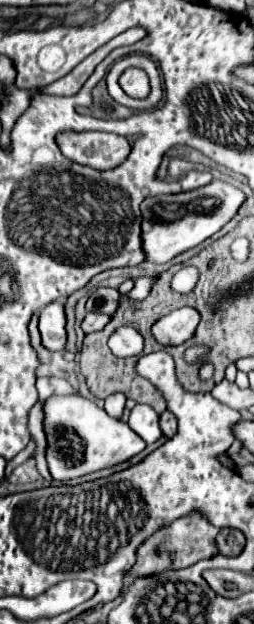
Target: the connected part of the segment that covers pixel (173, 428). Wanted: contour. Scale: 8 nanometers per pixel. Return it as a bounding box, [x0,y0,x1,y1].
[159,410,177,438]

